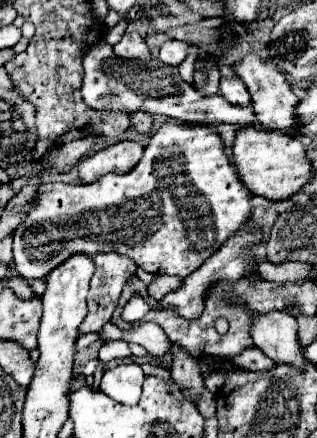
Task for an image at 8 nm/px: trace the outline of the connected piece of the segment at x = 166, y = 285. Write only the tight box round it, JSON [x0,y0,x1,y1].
[148,276,182,300]

